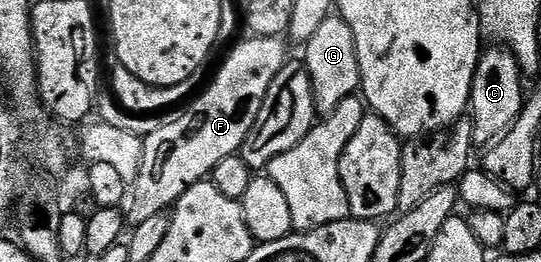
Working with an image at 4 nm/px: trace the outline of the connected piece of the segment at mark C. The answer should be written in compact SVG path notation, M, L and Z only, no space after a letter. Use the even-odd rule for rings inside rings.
M490 46L478 58L476 74L472 78L469 111L474 122L474 143L478 146L489 146L503 136L516 122L522 113L524 91L522 83L524 77L516 58L505 47ZM494 47L494 48L490 48Z

